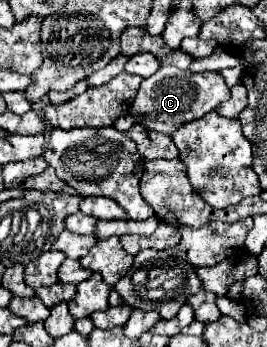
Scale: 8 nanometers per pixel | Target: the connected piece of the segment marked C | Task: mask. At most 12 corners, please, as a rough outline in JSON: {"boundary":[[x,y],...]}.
{"boundary":[[160,66],[130,106],[136,122],[172,134],[226,102],[218,72]]}

